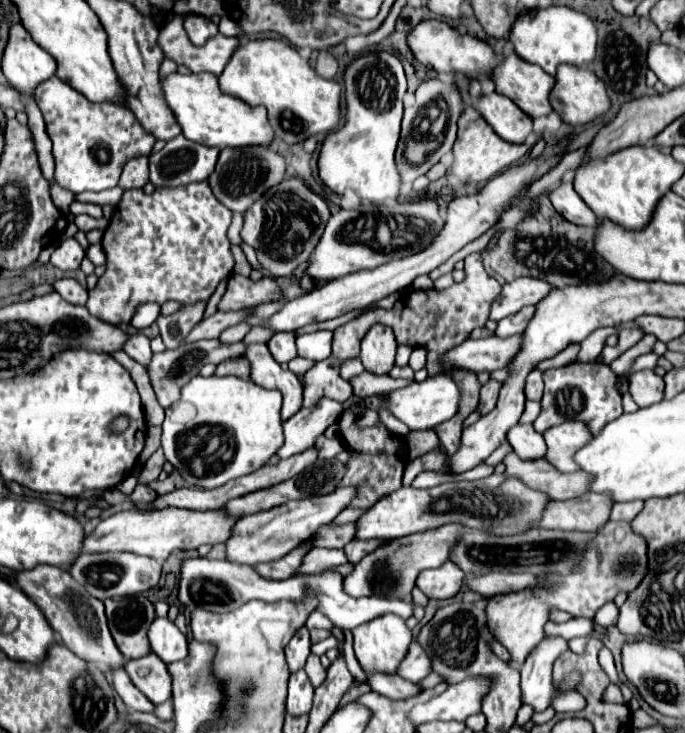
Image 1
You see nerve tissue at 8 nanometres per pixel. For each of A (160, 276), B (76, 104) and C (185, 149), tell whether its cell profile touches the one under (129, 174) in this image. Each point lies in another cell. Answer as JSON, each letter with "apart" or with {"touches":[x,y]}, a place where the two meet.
{"A":{"touches":[133,188]},"B":{"touches":[126,162]},"C":{"touches":[148,168]}}

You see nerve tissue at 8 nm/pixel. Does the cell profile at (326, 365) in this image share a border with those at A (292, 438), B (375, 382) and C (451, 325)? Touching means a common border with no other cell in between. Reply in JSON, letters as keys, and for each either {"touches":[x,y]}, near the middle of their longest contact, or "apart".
{"A":{"touches":[320,400]},"B":{"touches":[352,387]},"C":{"touches":[337,357]}}

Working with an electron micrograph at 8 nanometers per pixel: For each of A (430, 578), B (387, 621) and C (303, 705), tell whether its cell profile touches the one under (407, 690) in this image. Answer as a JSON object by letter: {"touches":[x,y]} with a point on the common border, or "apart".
{"A":"apart","B":{"touches":[380,671]},"C":"apart"}

